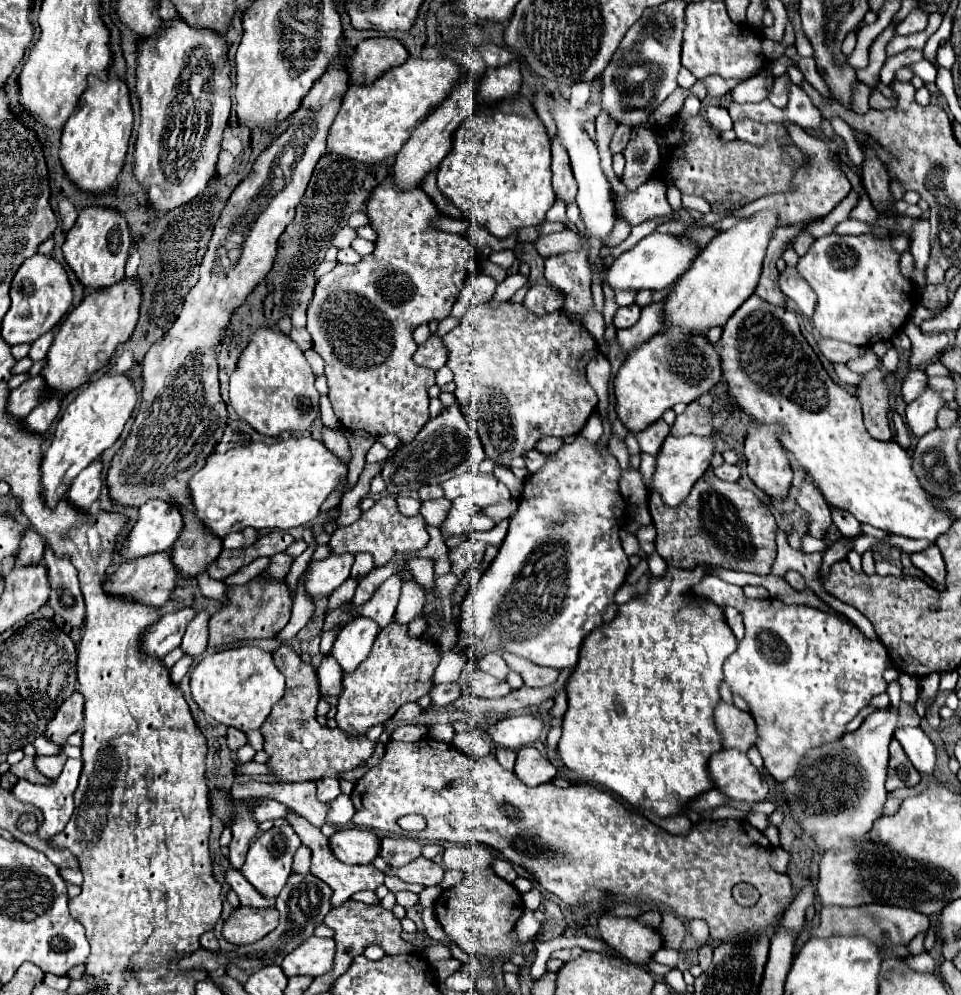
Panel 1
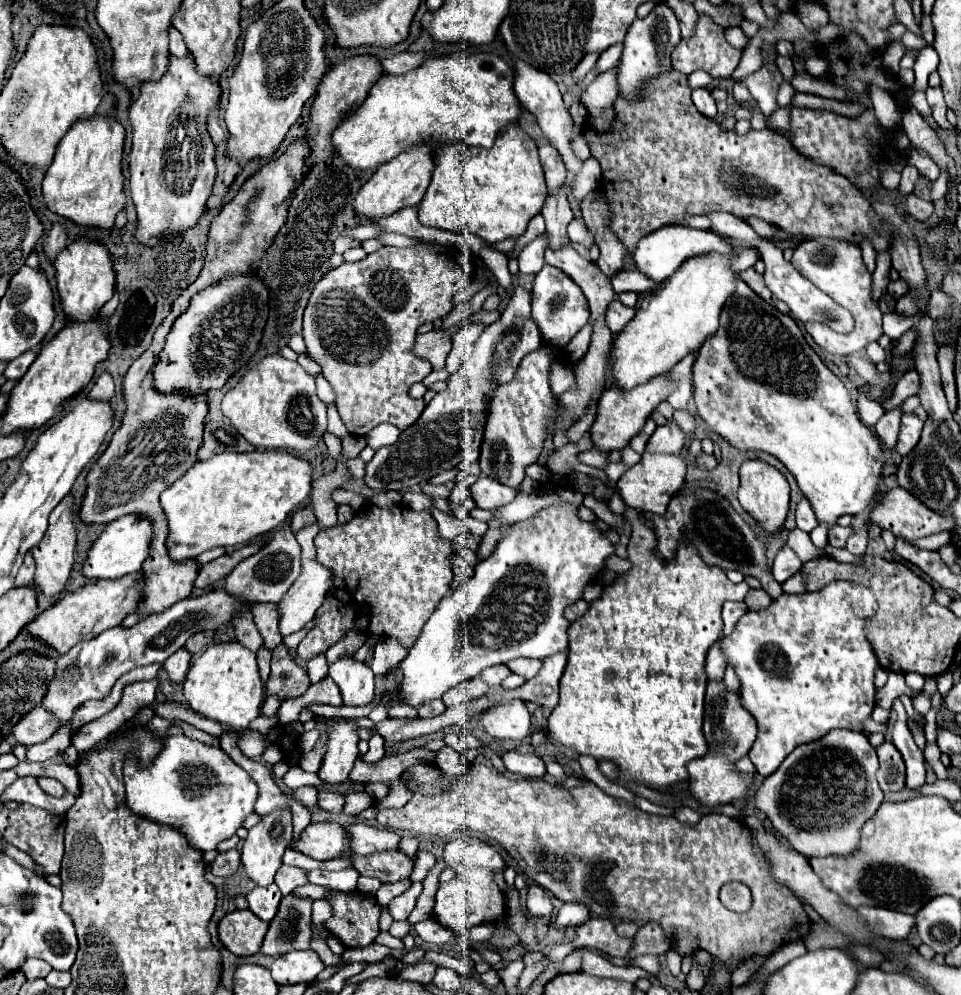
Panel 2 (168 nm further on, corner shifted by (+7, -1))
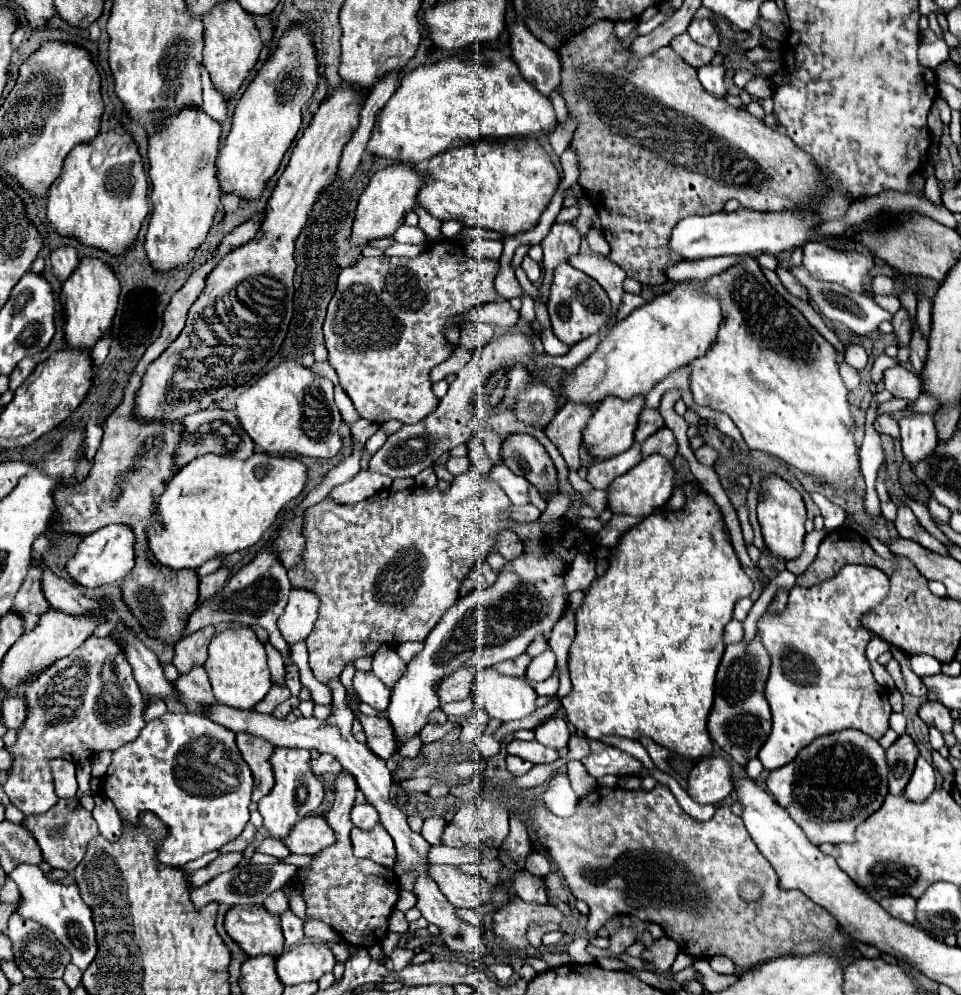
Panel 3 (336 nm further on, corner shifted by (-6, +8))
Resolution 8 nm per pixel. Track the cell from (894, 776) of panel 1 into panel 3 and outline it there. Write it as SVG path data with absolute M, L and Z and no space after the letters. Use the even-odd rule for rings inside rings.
M900 735L896 743L892 743L886 749L886 757L888 757L888 767L890 767L890 773L888 773L890 793L900 795L912 777L914 763L918 757L918 747L914 745L910 735Z

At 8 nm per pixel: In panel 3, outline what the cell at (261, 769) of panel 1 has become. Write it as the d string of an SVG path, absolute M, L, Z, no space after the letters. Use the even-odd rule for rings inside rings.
M321 754L318 759L311 759L309 764L313 773L318 776L328 772L338 774L343 770L339 761L330 754Z

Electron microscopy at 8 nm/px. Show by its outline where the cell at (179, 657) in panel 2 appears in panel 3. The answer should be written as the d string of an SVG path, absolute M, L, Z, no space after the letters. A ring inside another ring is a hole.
M192 667L192 671L188 675L180 675L178 681L174 683L174 687L184 697L182 701L188 705L190 713L194 713L198 707L204 707L208 703L216 703L212 689L210 689L208 675L202 667Z

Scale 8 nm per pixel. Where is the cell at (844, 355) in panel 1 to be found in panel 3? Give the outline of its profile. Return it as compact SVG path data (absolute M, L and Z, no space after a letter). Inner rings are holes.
M896 365L896 367L890 367L884 371L884 387L894 397L902 397L908 401L916 401L922 391L918 375L906 371L902 365Z

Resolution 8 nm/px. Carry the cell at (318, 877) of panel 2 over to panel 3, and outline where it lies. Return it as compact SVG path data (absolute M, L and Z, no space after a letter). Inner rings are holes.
M292 909L284 911L280 915L280 921L282 921L282 929L284 929L284 937L286 937L286 945L296 945L304 939L304 933L302 933L302 919L294 915Z

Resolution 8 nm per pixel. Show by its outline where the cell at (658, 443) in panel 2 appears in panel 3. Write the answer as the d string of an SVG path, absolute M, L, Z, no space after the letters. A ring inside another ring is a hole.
M662 427L660 431L656 431L654 435L650 435L644 443L642 443L642 453L644 457L652 455L652 453L660 453L666 459L672 459L678 453L678 443L676 437L672 435L672 431L668 427Z

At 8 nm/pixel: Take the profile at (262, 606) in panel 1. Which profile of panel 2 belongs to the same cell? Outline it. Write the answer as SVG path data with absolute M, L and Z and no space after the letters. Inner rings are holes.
M203 632L201 634L195 634L193 638L189 638L187 642L185 642L185 650L189 650L189 654L199 654L205 646L209 646L211 644L211 636L205 636Z

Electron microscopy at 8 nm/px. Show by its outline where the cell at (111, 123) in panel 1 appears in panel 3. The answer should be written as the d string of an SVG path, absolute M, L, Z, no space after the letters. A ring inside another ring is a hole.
M128 131L98 133L92 141L76 145L64 161L62 175L52 183L48 191L48 219L54 231L60 235L72 235L78 241L112 255L120 255L134 243L148 211L148 183L142 167L142 157Z

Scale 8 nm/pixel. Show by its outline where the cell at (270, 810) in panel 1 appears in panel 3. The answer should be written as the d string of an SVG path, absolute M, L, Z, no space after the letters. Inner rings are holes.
M166 713L160 719L150 721L132 743L126 743L114 753L104 775L104 793L114 801L122 819L136 823L142 811L152 811L170 829L170 835L158 847L158 859L172 867L182 867L188 861L236 839L250 817L248 805L252 787L252 771L236 747L234 733L202 715L192 713Z

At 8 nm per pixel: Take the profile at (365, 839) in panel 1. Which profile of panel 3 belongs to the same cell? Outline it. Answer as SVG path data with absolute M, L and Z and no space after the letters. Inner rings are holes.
M310 815L298 821L298 825L292 827L288 837L282 841L292 853L302 855L316 855L322 849L330 847L334 843L334 831L328 827L328 821L320 815Z

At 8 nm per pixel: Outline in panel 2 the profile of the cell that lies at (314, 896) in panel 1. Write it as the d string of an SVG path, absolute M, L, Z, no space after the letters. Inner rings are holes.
M289 894L281 900L279 912L269 924L261 952L279 956L291 950L307 950L311 942L311 900Z

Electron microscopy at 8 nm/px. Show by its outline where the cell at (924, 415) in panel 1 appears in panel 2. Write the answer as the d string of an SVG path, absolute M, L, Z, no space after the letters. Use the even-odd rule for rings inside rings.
M913 412L911 414L903 414L901 428L899 428L899 440L897 440L897 452L901 456L911 452L911 448L919 442L921 428L923 428L923 422Z

